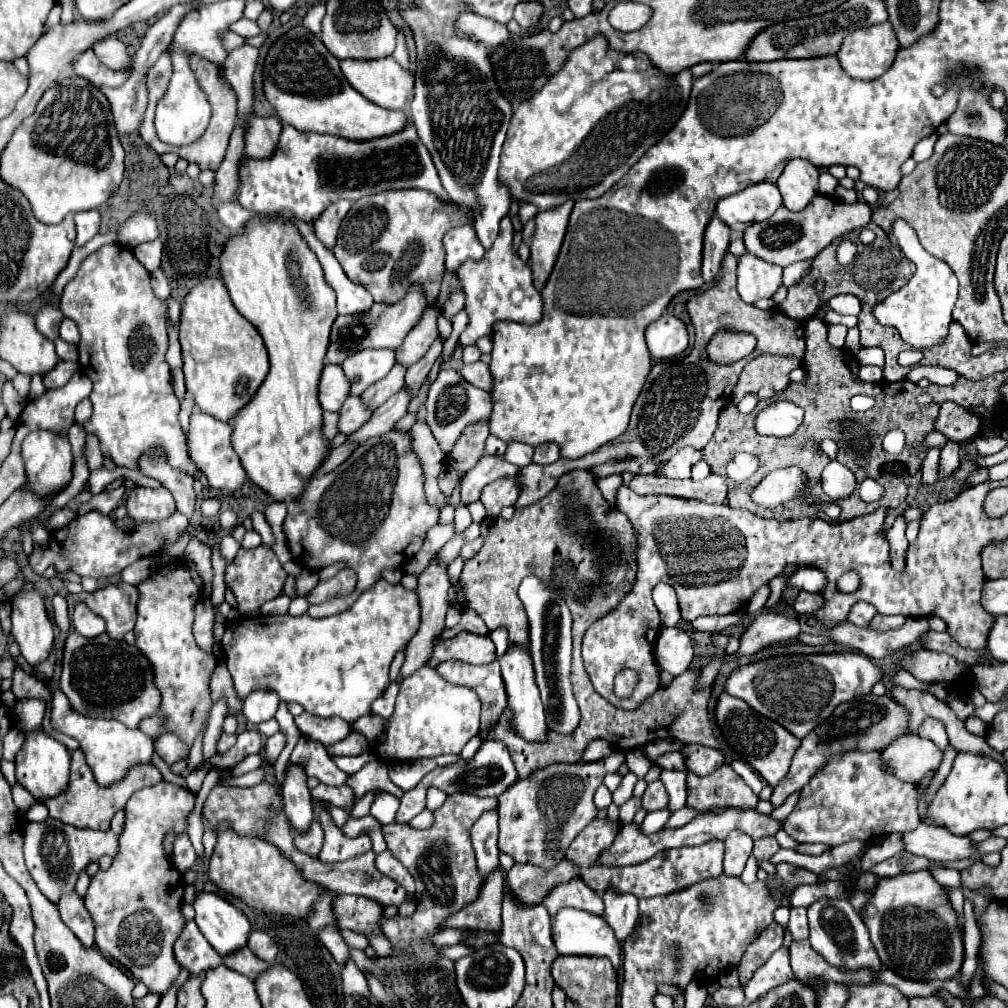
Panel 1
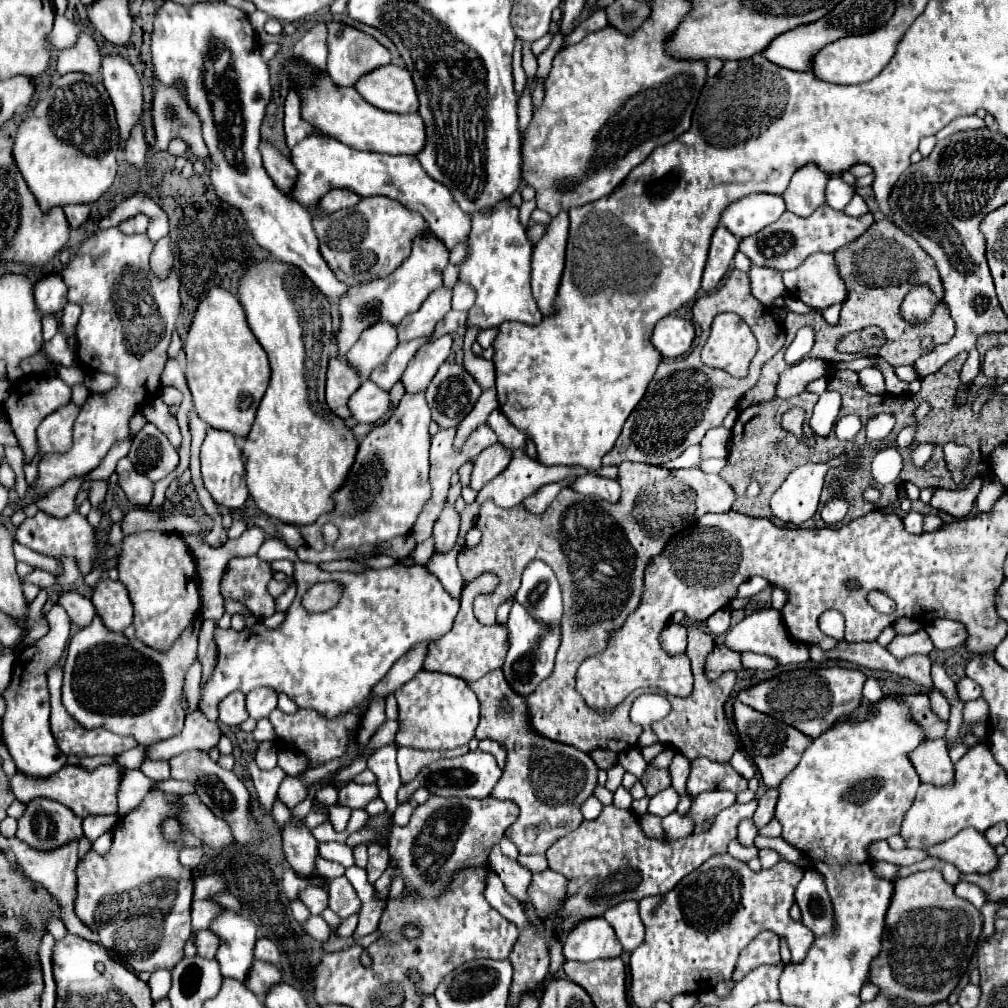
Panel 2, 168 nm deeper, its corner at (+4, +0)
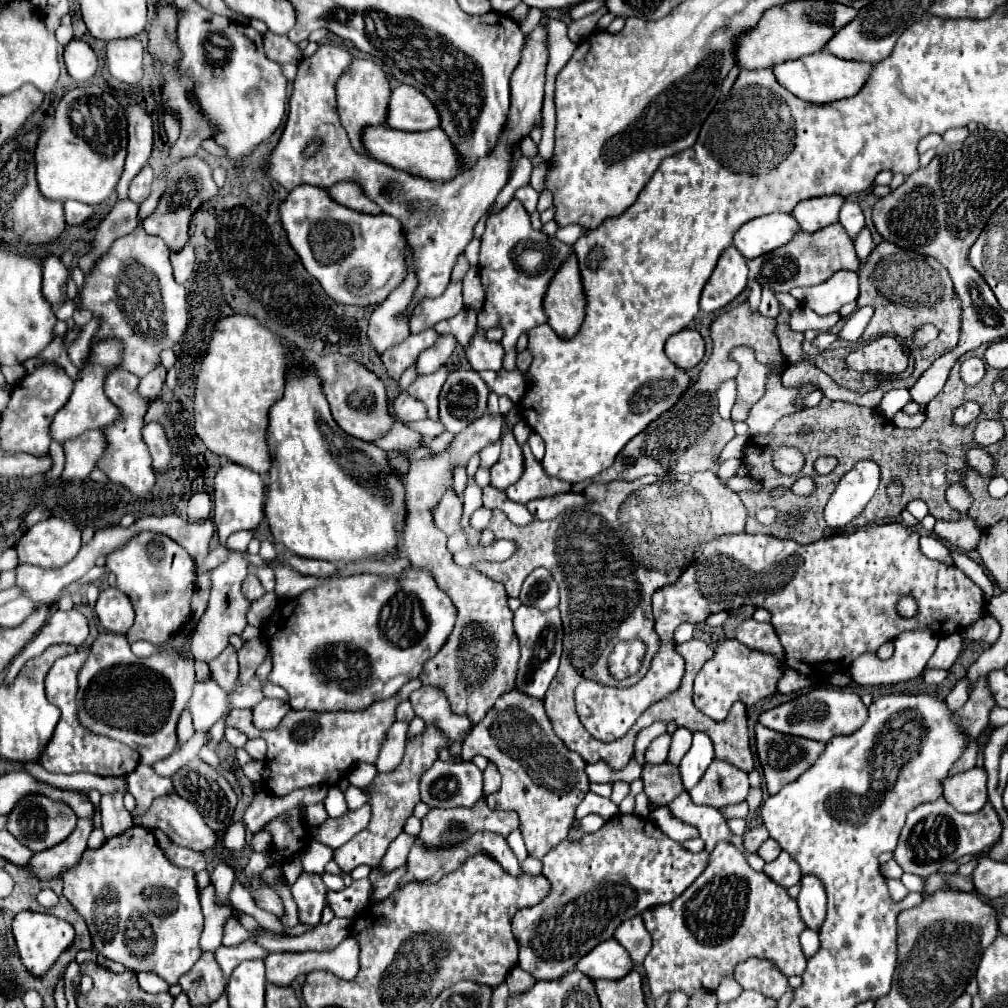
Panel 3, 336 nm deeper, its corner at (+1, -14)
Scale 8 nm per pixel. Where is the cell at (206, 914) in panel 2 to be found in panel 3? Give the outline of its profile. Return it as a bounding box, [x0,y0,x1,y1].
[223,916,247,946]

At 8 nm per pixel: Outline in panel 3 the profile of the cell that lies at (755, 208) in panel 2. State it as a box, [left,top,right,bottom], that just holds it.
[733,214,799,260]

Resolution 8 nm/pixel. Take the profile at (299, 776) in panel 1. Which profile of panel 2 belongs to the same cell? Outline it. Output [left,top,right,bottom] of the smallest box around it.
[282,818,318,878]

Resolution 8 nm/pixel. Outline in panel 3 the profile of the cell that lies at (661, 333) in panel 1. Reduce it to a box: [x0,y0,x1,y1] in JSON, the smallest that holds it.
[665,328,705,370]

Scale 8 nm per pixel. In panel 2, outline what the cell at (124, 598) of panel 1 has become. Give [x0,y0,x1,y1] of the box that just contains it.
[92,578,132,632]

